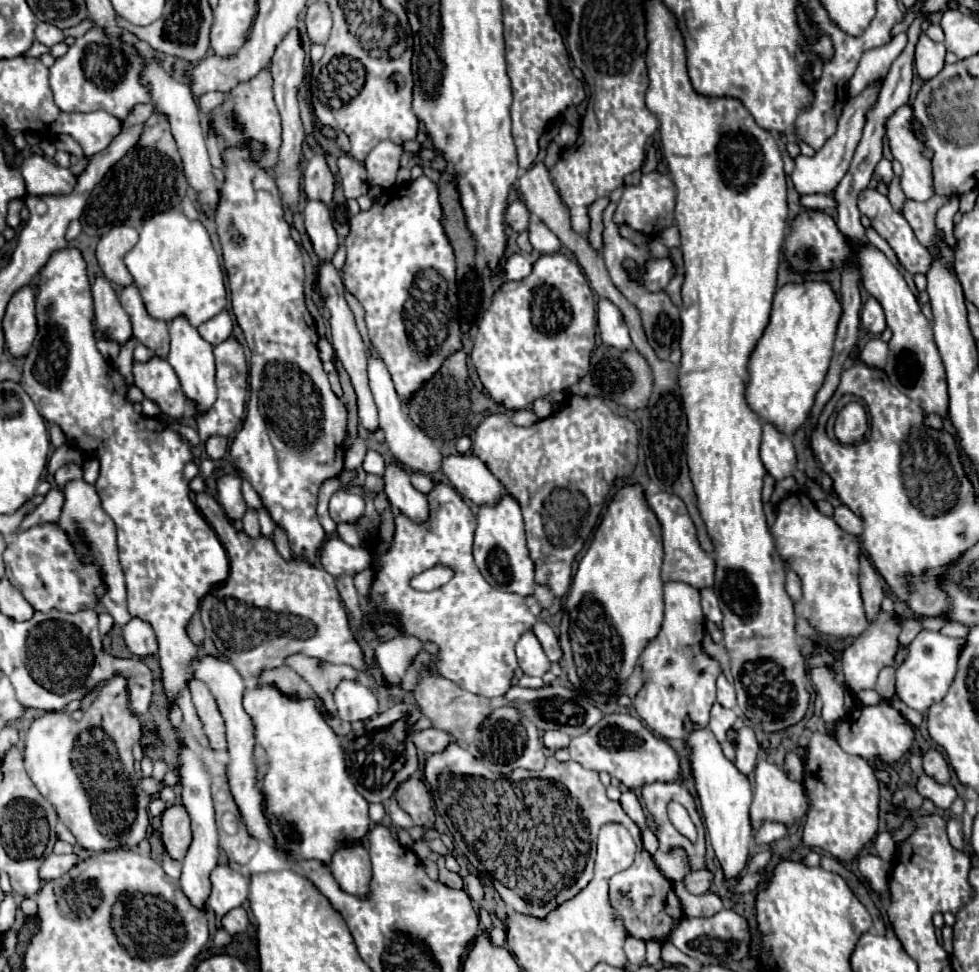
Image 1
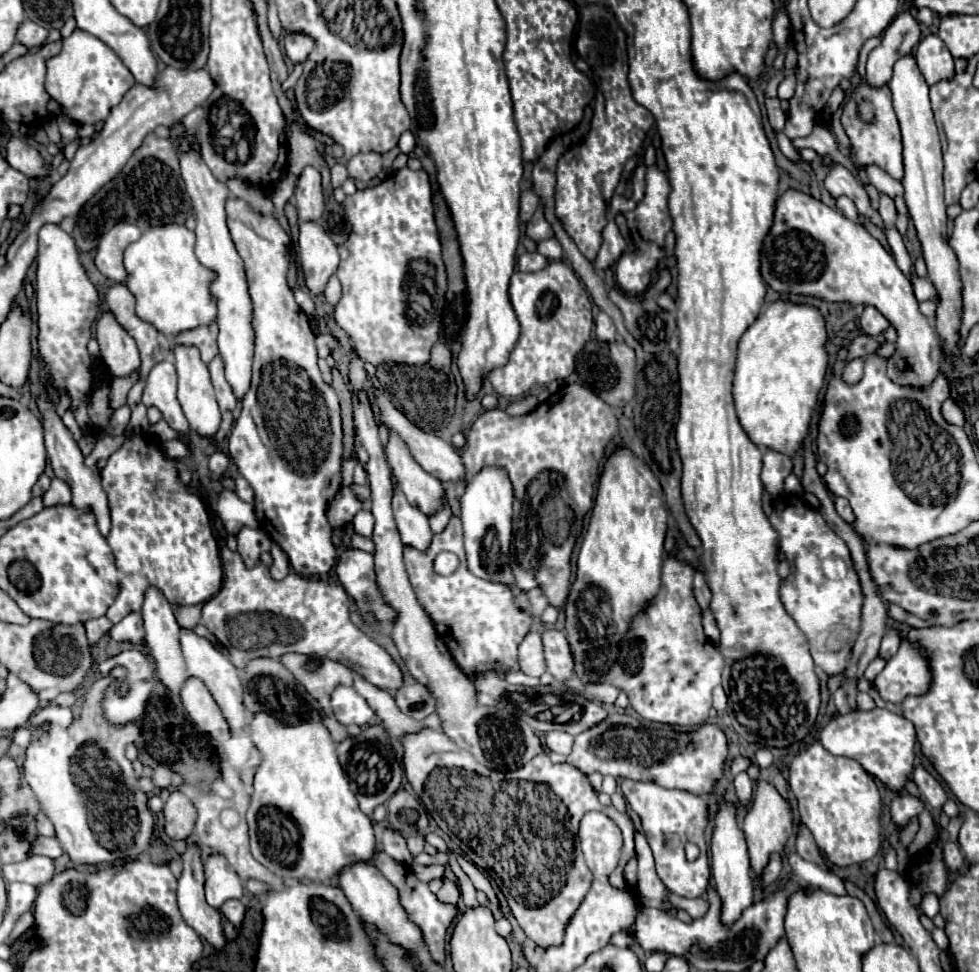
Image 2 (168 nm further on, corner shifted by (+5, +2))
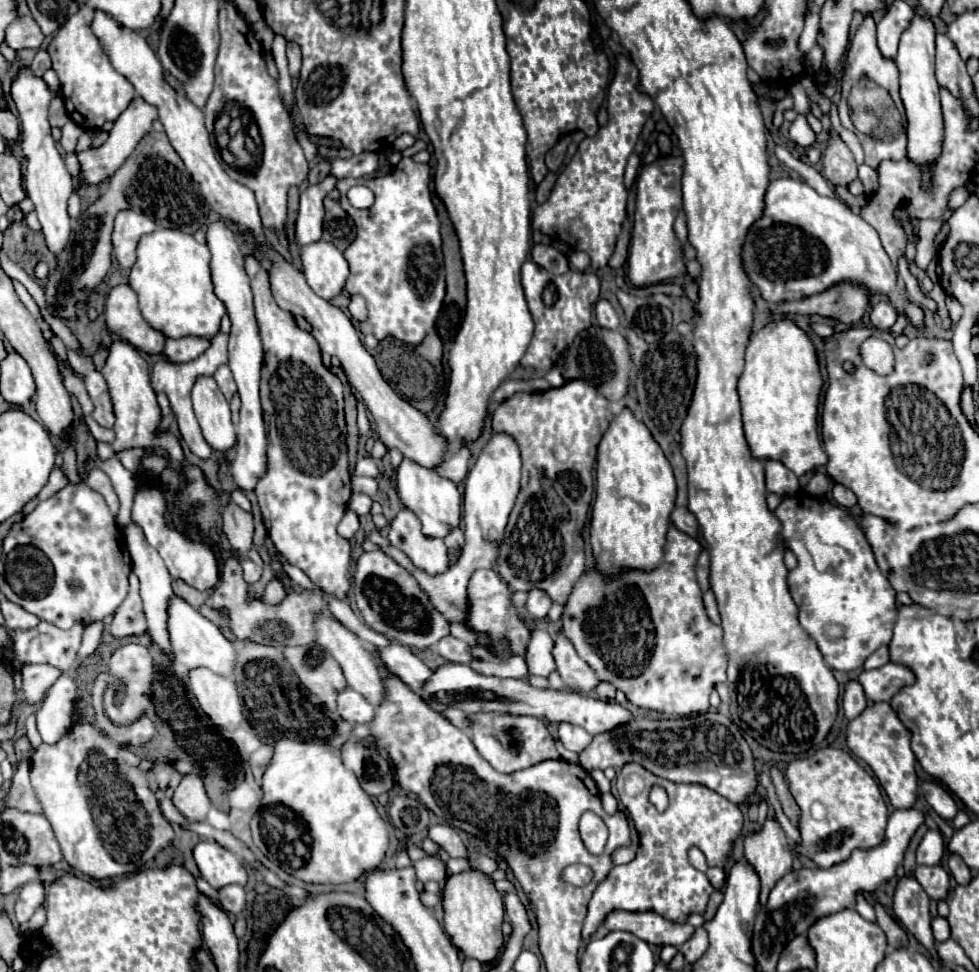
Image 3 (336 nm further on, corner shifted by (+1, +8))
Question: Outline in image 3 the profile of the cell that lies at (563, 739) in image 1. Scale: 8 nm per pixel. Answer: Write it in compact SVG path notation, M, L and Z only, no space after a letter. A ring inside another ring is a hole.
M561 723L559 725L559 741L565 745L565 749L581 753L593 741L593 737L583 727L577 727L573 723Z

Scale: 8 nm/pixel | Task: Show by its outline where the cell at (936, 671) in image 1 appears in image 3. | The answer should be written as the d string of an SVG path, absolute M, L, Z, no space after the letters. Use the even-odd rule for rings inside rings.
M887 663L883 667L871 669L871 671L863 671L859 675L859 683L867 695L869 701L879 703L879 701L891 701L891 697L905 685L913 683L913 673L903 667L903 665L895 665L895 663Z

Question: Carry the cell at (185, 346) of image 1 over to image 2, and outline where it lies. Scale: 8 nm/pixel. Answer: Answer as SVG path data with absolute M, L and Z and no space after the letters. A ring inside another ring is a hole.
M173 345L173 359L175 359L177 375L179 375L179 393L177 395L179 395L183 413L193 431L197 431L203 437L211 437L221 423L221 411L215 401L213 385L209 379L209 369L201 361L201 353L197 353L197 349L193 349L193 345Z

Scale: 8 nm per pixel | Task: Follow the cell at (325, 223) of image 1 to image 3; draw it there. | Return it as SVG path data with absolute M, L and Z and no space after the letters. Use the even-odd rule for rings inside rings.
M317 241L301 249L303 273L309 287L323 299L337 297L349 277L349 265L343 253L333 243Z

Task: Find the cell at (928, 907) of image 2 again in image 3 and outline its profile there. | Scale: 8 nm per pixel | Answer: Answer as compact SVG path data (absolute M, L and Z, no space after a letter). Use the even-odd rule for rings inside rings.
M919 865L917 871L915 871L915 879L921 883L925 893L931 899L935 899L935 901L945 899L947 893L949 893L951 877L949 877L949 873L941 865L933 865L933 867Z

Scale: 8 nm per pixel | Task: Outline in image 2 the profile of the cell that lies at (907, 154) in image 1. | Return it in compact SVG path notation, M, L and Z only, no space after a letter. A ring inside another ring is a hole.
M861 81L861 85L853 91L851 99L843 105L843 115L841 115L841 123L843 123L843 129L845 133L849 135L851 139L851 145L853 145L853 157L855 157L855 163L865 167L865 165L879 165L881 169L885 169L893 179L897 181L903 181L903 145L901 139L900 126L891 105L891 91L887 87L881 87L881 89L873 89L873 87L867 87L865 81ZM865 99L865 101L863 101ZM863 101L863 103L861 103ZM861 103L861 105L859 105ZM871 105L873 109L871 109ZM859 107L859 109L857 109ZM873 111L875 111L875 117L873 117ZM859 115L865 119L861 119ZM873 119L873 121L871 121ZM871 121L871 123L867 123Z

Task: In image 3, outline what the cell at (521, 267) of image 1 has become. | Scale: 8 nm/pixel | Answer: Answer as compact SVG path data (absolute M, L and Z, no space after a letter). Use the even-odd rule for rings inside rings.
M535 245L531 251L531 257L537 265L541 265L543 269L547 269L553 275L561 275L561 273L569 271L569 259L551 245Z

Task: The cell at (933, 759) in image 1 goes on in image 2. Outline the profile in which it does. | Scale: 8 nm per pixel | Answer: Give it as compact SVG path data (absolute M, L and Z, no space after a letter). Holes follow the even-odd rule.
M917 765L915 771L913 771L913 781L917 783L921 795L927 799L927 803L935 809L941 809L941 805L945 803L947 799L947 793L945 789L941 787L941 783L923 767L923 765Z

